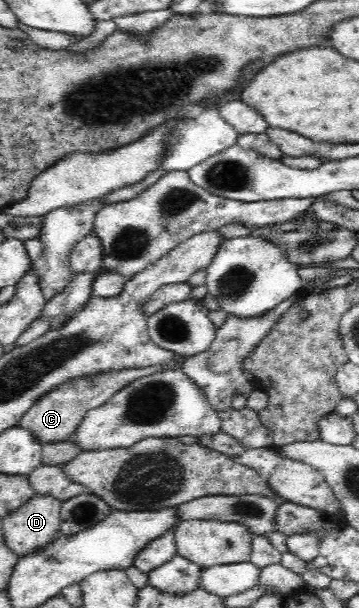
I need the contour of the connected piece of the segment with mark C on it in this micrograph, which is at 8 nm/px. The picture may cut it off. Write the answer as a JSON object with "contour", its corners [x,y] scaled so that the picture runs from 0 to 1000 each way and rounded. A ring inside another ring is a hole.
{"contour":[[[521,587],[493,589],[476,594],[476,599],[454,599],[454,602],[415,602],[387,607],[345,607],[306,610],[295,615],[270,615],[262,618],[214,622],[209,627],[184,630],[162,641],[125,648],[120,655],[106,655],[106,661],[58,688],[53,702],[84,707],[97,720],[114,730],[136,730],[136,727],[170,727],[201,720],[214,702],[237,689],[237,684],[256,673],[295,664],[306,655],[357,635],[365,628],[379,628],[387,622],[401,622],[451,610],[507,607]]]}

